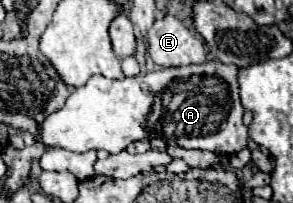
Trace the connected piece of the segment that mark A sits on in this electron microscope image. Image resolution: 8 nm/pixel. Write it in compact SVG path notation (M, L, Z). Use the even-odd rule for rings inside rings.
M218 59L206 61L200 65L188 67L168 67L150 73L140 73L136 77L124 77L120 81L104 79L102 75L94 75L84 87L78 87L70 93L64 107L46 115L42 123L38 123L38 133L24 131L24 143L44 143L46 147L60 147L74 153L86 153L92 149L104 149L108 153L124 151L132 141L138 139L164 139L174 141L186 149L206 149L216 155L232 155L242 151L248 145L248 129L242 125L244 107L238 97L238 81L236 67L224 65Z

